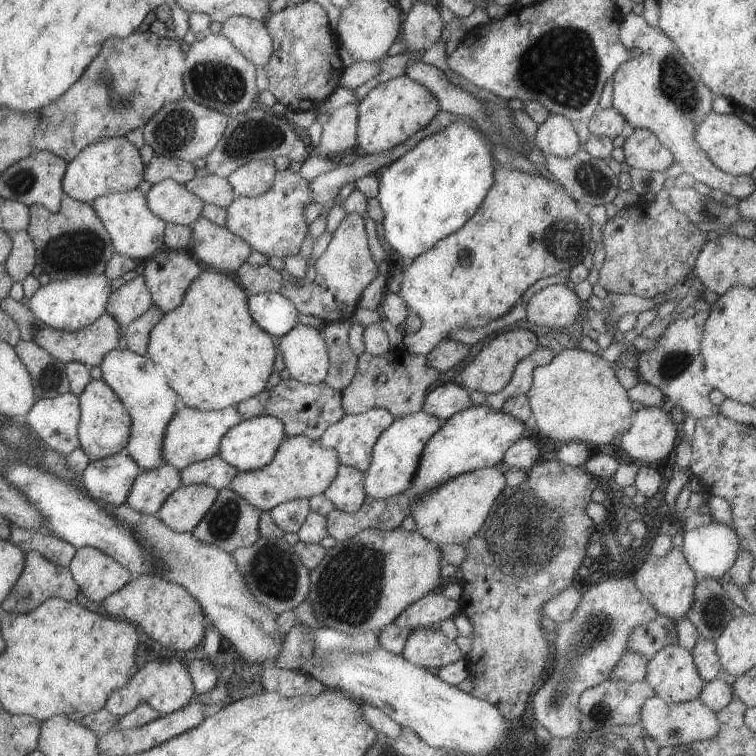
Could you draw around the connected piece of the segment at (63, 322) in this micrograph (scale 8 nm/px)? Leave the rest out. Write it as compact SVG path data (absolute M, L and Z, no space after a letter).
M104 273L49 281L37 288L30 297L28 308L45 326L60 331L78 331L106 312L107 301L111 294L110 281Z

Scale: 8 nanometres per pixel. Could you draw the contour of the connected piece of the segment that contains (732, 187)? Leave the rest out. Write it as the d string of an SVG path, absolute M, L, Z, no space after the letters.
M631 11L621 16L618 37L627 48L639 47L641 54L619 64L612 74L612 107L633 129L651 131L658 141L671 151L674 162L693 180L705 184L710 189L719 189L737 200L747 198L755 190L751 175L733 176L720 171L694 141L694 126L711 111L711 92L709 88L705 88L705 84L699 80L693 67L675 48L672 40L669 40L658 28L650 27L641 15L635 15Z

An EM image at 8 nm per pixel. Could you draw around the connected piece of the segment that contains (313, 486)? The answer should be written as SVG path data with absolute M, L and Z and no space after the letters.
M285 436L280 440L273 460L267 466L252 471L238 471L227 488L244 498L251 506L260 511L268 511L279 503L320 495L335 478L339 465L335 450L323 448L318 441L307 436Z

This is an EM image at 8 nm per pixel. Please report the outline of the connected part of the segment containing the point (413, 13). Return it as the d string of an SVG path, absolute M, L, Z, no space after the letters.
M416 2L401 25L400 40L405 42L405 51L417 52L431 48L441 36L443 28L440 12L431 5Z

